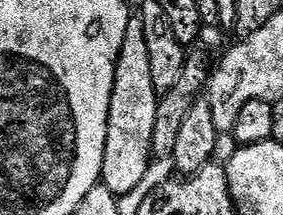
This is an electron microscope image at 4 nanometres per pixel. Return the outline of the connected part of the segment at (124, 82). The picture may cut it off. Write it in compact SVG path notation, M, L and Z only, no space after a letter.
M133 16L126 28L125 40L115 66L114 88L107 121L105 160L102 162L102 185L116 197L131 192L143 179L149 163L153 160L151 150L158 99L159 95L153 88L153 76L150 75L149 48L145 43L144 25L139 17Z

